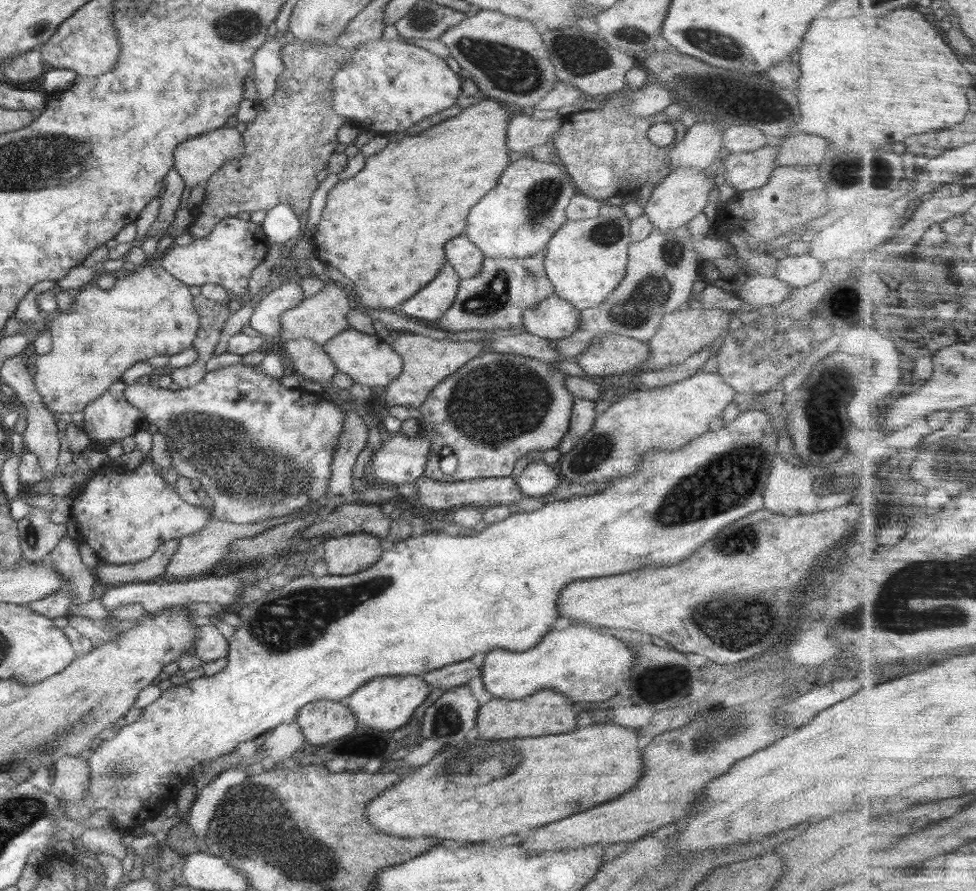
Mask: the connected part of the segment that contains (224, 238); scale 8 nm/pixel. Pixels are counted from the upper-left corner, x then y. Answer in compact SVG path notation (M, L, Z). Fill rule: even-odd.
M228 216L216 224L204 238L195 239L186 246L173 244L155 261L188 287L214 284L222 286L233 297L239 298L248 292L252 271L264 262L270 244L262 225Z

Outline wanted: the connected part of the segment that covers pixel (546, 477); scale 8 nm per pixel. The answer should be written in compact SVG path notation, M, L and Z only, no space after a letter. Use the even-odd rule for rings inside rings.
M552 458L528 463L524 471L515 477L520 490L527 497L534 498L552 493L562 480Z

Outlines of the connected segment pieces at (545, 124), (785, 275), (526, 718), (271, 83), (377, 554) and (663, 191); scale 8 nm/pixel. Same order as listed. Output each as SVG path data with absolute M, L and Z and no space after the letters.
M530 111L512 117L506 133L508 148L529 155L533 146L546 144L560 130L563 119L560 114L553 119L535 119Z
M810 253L801 256L786 256L778 259L774 278L788 284L791 289L802 288L817 282L822 277L823 263Z
M552 689L536 690L530 696L520 700L492 697L486 704L479 706L477 716L479 736L492 740L570 732L576 728L576 723L573 702L559 692L552 692Z
M272 40L266 41L253 54L252 70L258 101L274 96L278 77L284 73L280 51L281 45L276 40Z
M370 533L327 537L320 546L320 560L330 575L346 576L368 569L381 557L381 539Z
M680 167L678 170L673 170L656 184L650 199L642 202L645 215L661 233L672 232L686 225L703 211L708 211L709 192L718 182L716 176L707 176L704 171L698 169Z

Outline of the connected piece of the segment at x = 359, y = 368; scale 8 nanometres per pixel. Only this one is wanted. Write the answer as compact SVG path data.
M352 328L343 330L336 337L328 340L322 348L325 354L336 365L338 371L348 374L354 383L368 386L385 386L390 384L403 369L402 357L390 344L380 341L376 335L366 335Z

